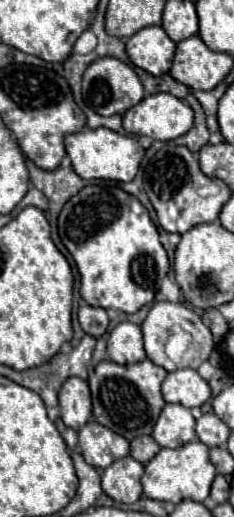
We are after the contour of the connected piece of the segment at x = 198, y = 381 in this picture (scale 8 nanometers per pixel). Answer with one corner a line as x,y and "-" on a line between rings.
178,369
168,373
162,383
166,403
180,403
184,407
200,407
210,399
208,383
194,369

